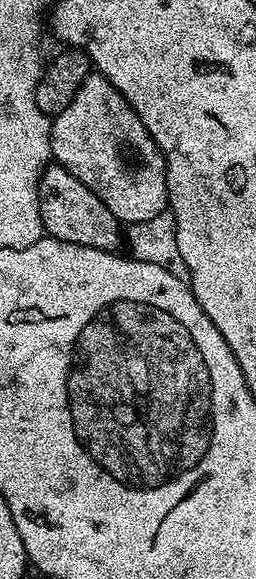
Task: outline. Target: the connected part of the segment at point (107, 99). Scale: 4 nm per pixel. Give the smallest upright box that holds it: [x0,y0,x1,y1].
[50,72,167,223]

